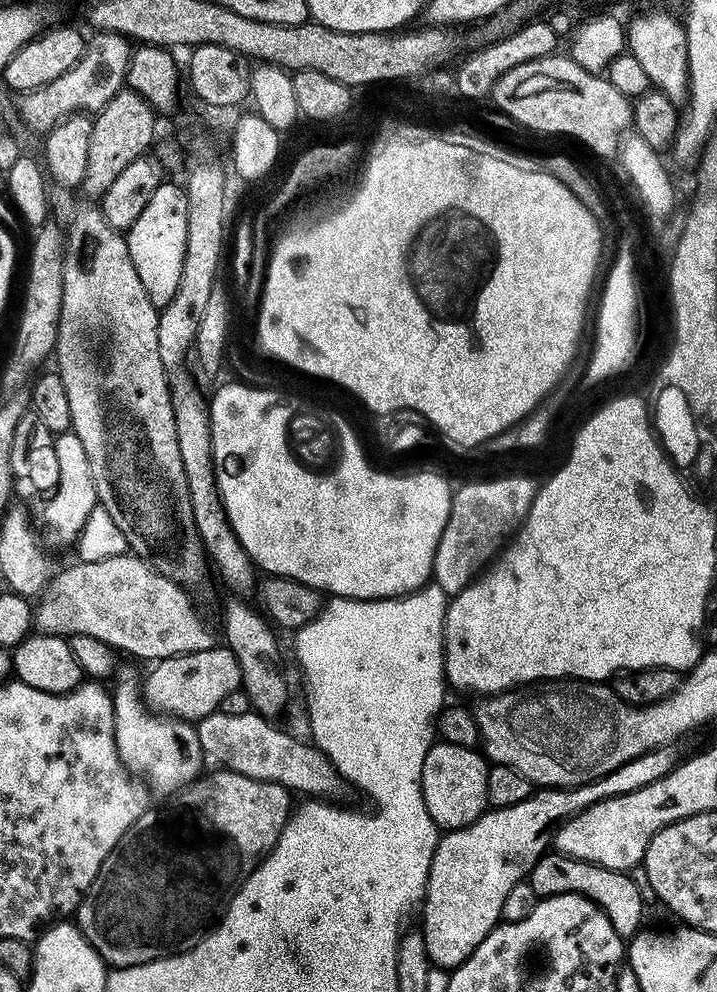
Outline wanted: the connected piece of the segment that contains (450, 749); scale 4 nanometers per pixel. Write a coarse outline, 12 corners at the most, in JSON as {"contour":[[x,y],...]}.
{"contour":[[433,743],[424,805],[437,829],[473,824],[489,807],[489,761]]}

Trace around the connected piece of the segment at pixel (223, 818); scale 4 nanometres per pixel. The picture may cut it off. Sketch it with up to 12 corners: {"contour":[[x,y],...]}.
{"contour":[[205,771],[74,913],[109,969],[189,952],[293,793]]}

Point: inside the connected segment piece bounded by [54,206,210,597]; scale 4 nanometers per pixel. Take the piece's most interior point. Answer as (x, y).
(121, 408)

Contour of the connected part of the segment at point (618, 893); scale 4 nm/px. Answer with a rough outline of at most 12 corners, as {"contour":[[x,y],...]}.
{"contour":[[545,854],[526,880],[540,898],[590,898],[621,938],[641,931],[628,872]]}

